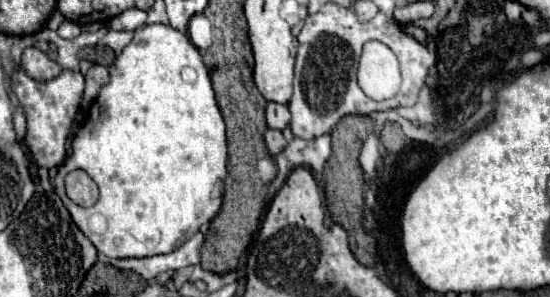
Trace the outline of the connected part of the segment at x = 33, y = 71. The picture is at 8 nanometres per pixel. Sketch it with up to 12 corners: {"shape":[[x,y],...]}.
{"shape":[[27,47],[21,67],[35,81],[49,81],[61,65],[43,51]]}

